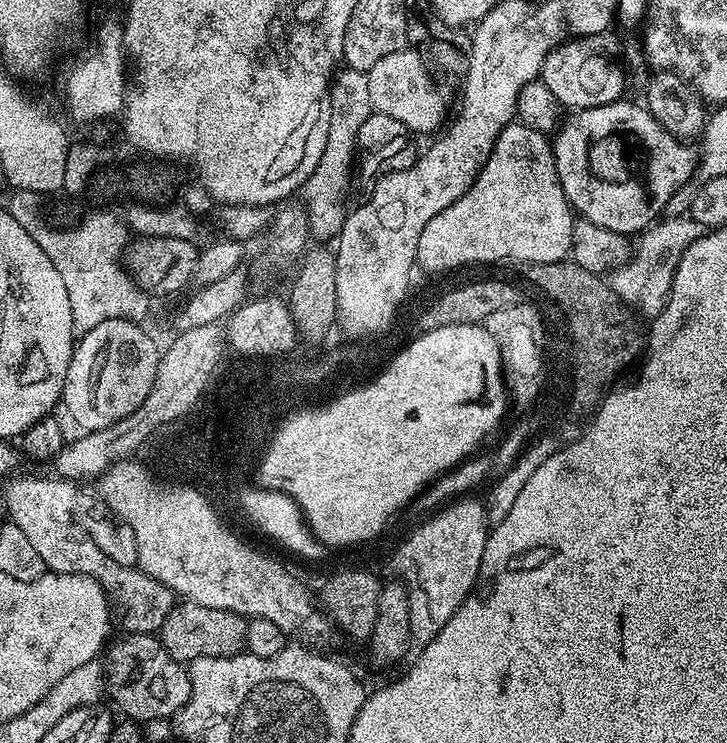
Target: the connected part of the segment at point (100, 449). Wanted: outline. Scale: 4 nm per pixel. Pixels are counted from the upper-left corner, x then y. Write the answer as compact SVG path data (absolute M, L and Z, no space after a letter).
M207 324L201 328L190 328L179 333L180 337L169 346L168 349L161 351L160 361L157 364L157 373L154 376L153 388L146 397L144 404L138 406L136 410L124 420L116 421L113 425L106 426L105 429L94 429L85 431L80 434L77 440L69 439L64 447L56 453L54 457L54 468L64 475L80 476L80 473L86 475L96 475L97 469L105 465L111 457L116 457L122 450L133 448L137 442L141 441L147 433L150 426L171 425L173 422L179 421L181 416L186 414L187 403L192 404L196 400L196 391L199 384L205 384L205 377L217 365L220 360L220 344L222 348L222 332L219 327Z

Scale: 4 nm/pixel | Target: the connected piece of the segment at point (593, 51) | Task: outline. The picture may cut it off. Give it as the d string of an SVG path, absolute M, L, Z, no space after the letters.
M581 36L575 40L567 40L559 44L550 54L546 54L546 62L542 66L539 79L550 88L557 102L568 110L579 110L582 108L593 108L594 106L606 106L610 102L621 99L625 95L624 80L626 84L626 72L608 57L608 48L603 39L595 36Z

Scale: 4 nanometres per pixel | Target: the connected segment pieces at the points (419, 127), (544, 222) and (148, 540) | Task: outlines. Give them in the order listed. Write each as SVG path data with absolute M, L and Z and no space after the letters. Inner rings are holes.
M406 46L402 51L386 54L385 57L378 58L378 62L374 62L372 69L367 72L370 102L375 111L396 118L398 122L406 125L409 133L432 131L435 133L445 123L448 96L436 85L436 80L421 54L411 48ZM436 127L438 128L435 130Z
M518 120L509 123L502 133L495 140L494 150L491 151L490 158L487 159L482 170L479 172L475 182L468 188L466 194L442 210L441 214L436 214L434 218L426 224L425 230L418 238L418 246L416 247L416 261L419 267L423 267L428 272L438 272L442 274L445 272L452 272L458 266L466 266L468 264L486 264L488 262L498 262L500 260L512 260L511 262L531 263L554 263L563 261L571 251L572 247L572 226L574 223L574 216L571 205L565 198L562 190L560 179L557 176L556 160L553 158L552 145L549 137L540 131L532 130Z
M120 464L108 474L108 480L104 480L104 493L117 512L131 523L131 530L136 531L139 548L144 548L144 564L156 572L156 577L168 576L165 586L176 584L173 592L177 597L237 612L245 618L270 618L285 634L324 632L330 628L325 613L318 607L313 593L312 596L308 593L307 586L294 573L287 572L274 555L260 559L249 549L240 548L240 544L220 528L207 503L196 492L157 487L147 470L141 471L136 464ZM176 564L188 572L188 576L184 576L188 584L180 584L180 580L172 576Z

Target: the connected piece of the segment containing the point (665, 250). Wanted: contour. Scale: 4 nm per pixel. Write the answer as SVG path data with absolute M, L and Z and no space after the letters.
M672 218L653 223L639 237L640 245L635 245L628 262L613 271L610 276L610 287L615 299L625 300L623 303L629 309L637 313L645 312L648 318L655 317L668 305L668 293L672 290L672 279L678 270L681 255L702 234L699 227L676 228L676 224L677 221Z

